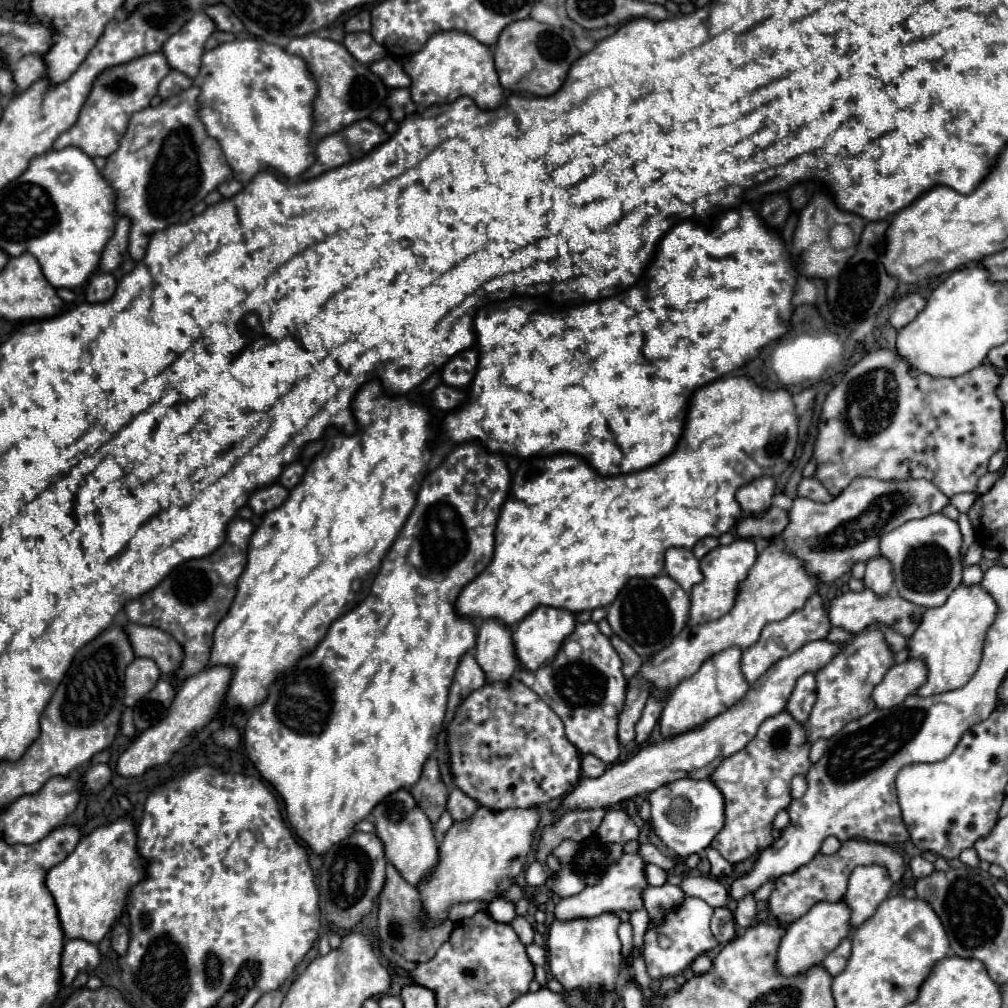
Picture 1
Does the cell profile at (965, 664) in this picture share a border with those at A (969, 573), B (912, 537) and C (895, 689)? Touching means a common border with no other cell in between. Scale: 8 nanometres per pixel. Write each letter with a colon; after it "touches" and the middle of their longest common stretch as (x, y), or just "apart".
A: touches (970, 584)
B: touches (946, 599)
C: touches (926, 670)

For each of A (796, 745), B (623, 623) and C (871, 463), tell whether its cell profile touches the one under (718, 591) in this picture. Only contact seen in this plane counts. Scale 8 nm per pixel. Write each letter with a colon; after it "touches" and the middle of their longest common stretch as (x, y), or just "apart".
A: apart
B: touches (689, 608)
C: apart

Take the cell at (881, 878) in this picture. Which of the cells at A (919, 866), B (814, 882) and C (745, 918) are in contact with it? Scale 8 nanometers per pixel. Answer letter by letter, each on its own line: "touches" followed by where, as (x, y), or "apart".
A: apart
B: touches (869, 863)
C: apart

